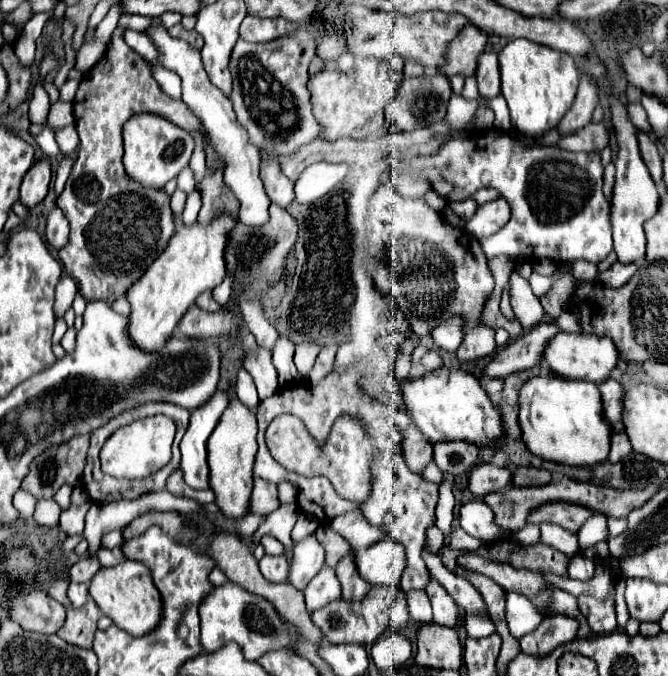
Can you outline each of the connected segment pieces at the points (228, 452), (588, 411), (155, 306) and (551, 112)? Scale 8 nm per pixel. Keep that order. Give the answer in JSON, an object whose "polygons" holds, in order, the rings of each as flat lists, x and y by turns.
{"polygons":[[[233,393,231,409,223,413,215,433,207,443,207,461,209,461,209,487,215,493,215,505,219,505,221,515,227,519,241,519,249,513,251,491,253,491,253,459,257,453,257,419]],[[557,375,531,377,519,393,519,425,529,451,541,459,573,467,593,467,607,461,613,429,603,415,601,393,593,383]],[[229,215,215,219,211,225,181,227,169,241,167,249,149,265,139,281,127,289,127,299,131,303,129,315,129,339,135,347,157,353,175,335,177,323,195,303,195,299,209,289,215,289,225,279,223,249,227,243,227,233,233,229,235,221]],[[527,39,509,41,499,53,501,93,507,99,511,111,511,125,529,137,541,137,561,121,563,113,573,105,579,71,575,59,567,53,559,53,551,47,539,45]]]}

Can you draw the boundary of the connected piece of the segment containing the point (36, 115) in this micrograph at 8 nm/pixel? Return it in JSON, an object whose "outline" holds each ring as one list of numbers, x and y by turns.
{"outline":[[35,85,33,87,33,97,29,101,29,119,31,119,31,123,45,125,49,107,51,107,51,101,49,101,47,91,43,89,43,85]]}

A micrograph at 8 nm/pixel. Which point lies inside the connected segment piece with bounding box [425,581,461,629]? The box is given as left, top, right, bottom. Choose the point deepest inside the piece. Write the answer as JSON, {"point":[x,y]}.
{"point":[445,612]}

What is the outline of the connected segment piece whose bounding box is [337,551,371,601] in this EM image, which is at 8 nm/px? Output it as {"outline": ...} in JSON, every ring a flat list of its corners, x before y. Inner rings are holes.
{"outline":[[353,551,337,563,337,577,339,577,341,587,343,587,343,597,347,597,349,601,361,601,363,595,367,595,367,589,371,587,359,575,359,571,353,563]]}

